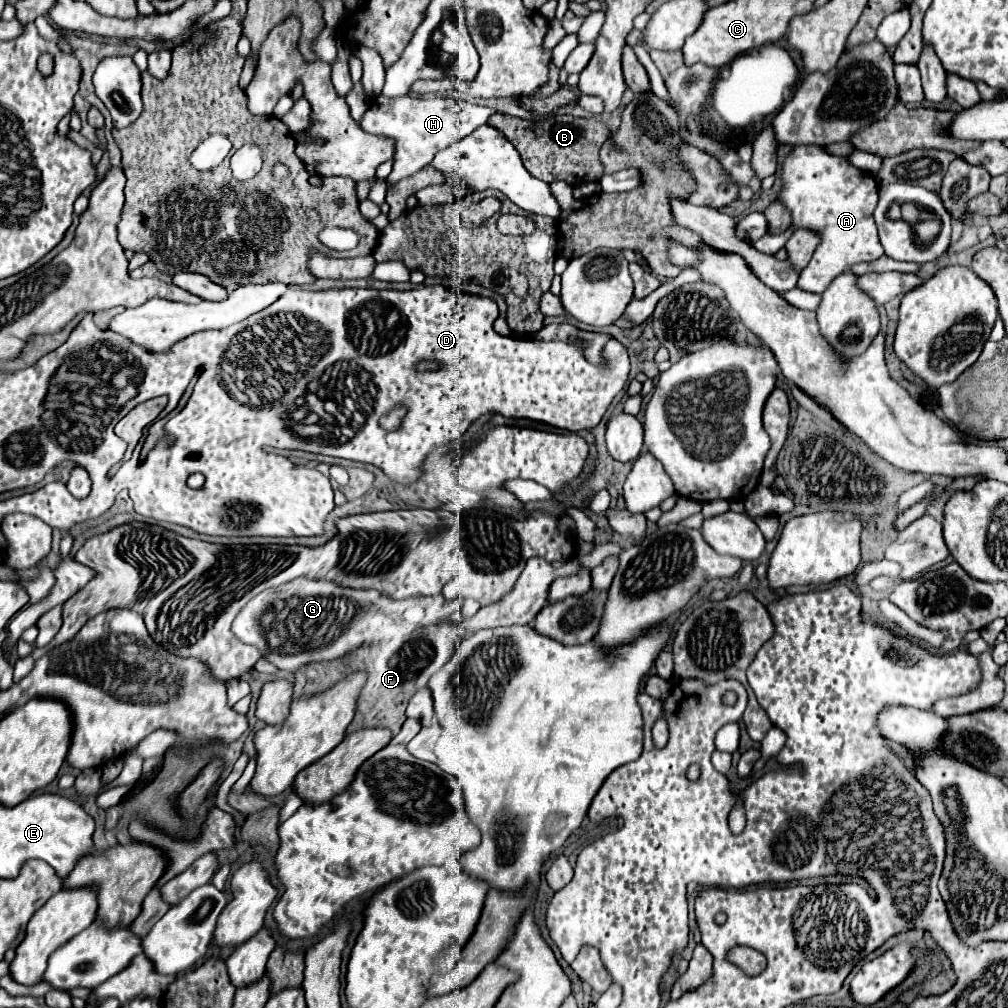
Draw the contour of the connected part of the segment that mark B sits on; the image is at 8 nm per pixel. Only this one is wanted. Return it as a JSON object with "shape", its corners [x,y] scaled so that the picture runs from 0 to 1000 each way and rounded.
{"shape":[[[489,112],[483,124],[497,128],[497,132],[501,132],[501,138],[505,138],[509,146],[515,150],[521,168],[529,176],[541,182],[561,180],[566,186],[572,186],[584,180],[594,180],[598,174],[594,148],[606,134],[606,128],[600,120],[592,116],[580,118],[580,116],[566,116],[566,114],[551,114],[539,120],[523,120],[515,116]]]}

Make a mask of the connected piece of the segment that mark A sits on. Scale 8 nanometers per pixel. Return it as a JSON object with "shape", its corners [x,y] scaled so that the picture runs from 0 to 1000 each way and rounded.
{"shape":[[[791,144],[777,160],[777,186],[771,199],[787,211],[787,223],[771,235],[763,233],[763,237],[753,237],[748,245],[759,253],[769,253],[781,241],[789,225],[814,231],[814,241],[791,279],[791,285],[797,289],[814,293],[842,263],[867,259],[877,252],[866,219],[870,182],[858,170],[844,166],[838,156],[826,156],[811,144]]]}

